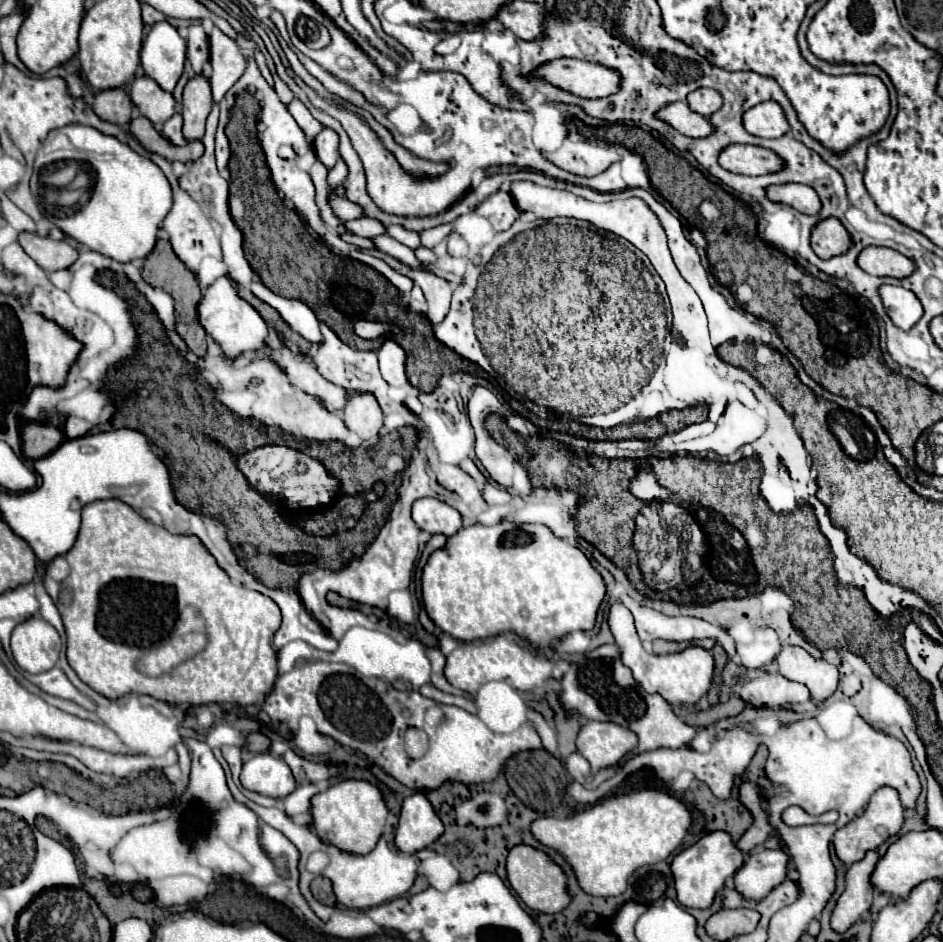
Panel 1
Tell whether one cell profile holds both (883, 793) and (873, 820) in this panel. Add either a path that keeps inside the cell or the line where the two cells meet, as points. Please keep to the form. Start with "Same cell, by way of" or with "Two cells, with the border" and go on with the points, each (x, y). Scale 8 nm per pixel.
Same cell, by way of (880, 807)

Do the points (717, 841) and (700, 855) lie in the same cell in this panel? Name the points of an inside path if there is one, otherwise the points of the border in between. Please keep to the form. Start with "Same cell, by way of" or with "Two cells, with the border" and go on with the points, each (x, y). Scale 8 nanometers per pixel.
Same cell, by way of (712, 854)

